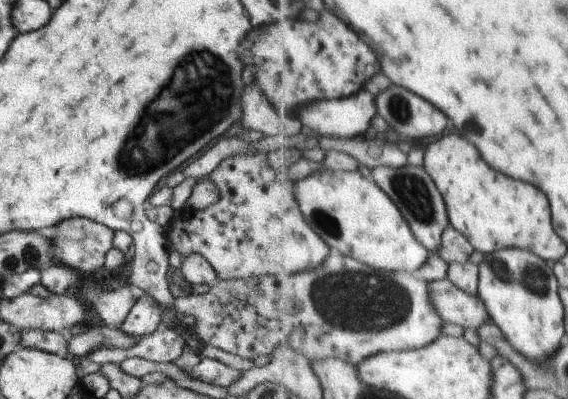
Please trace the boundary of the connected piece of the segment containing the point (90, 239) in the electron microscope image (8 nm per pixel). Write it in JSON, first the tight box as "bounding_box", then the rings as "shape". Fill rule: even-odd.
{"bounding_box":[51,217,113,272],"shape":[[[74,217],[63,220],[56,226],[56,235],[51,240],[54,252],[54,262],[62,263],[76,272],[100,271],[104,260],[104,254],[111,248],[113,230],[103,224],[90,219]]]}

